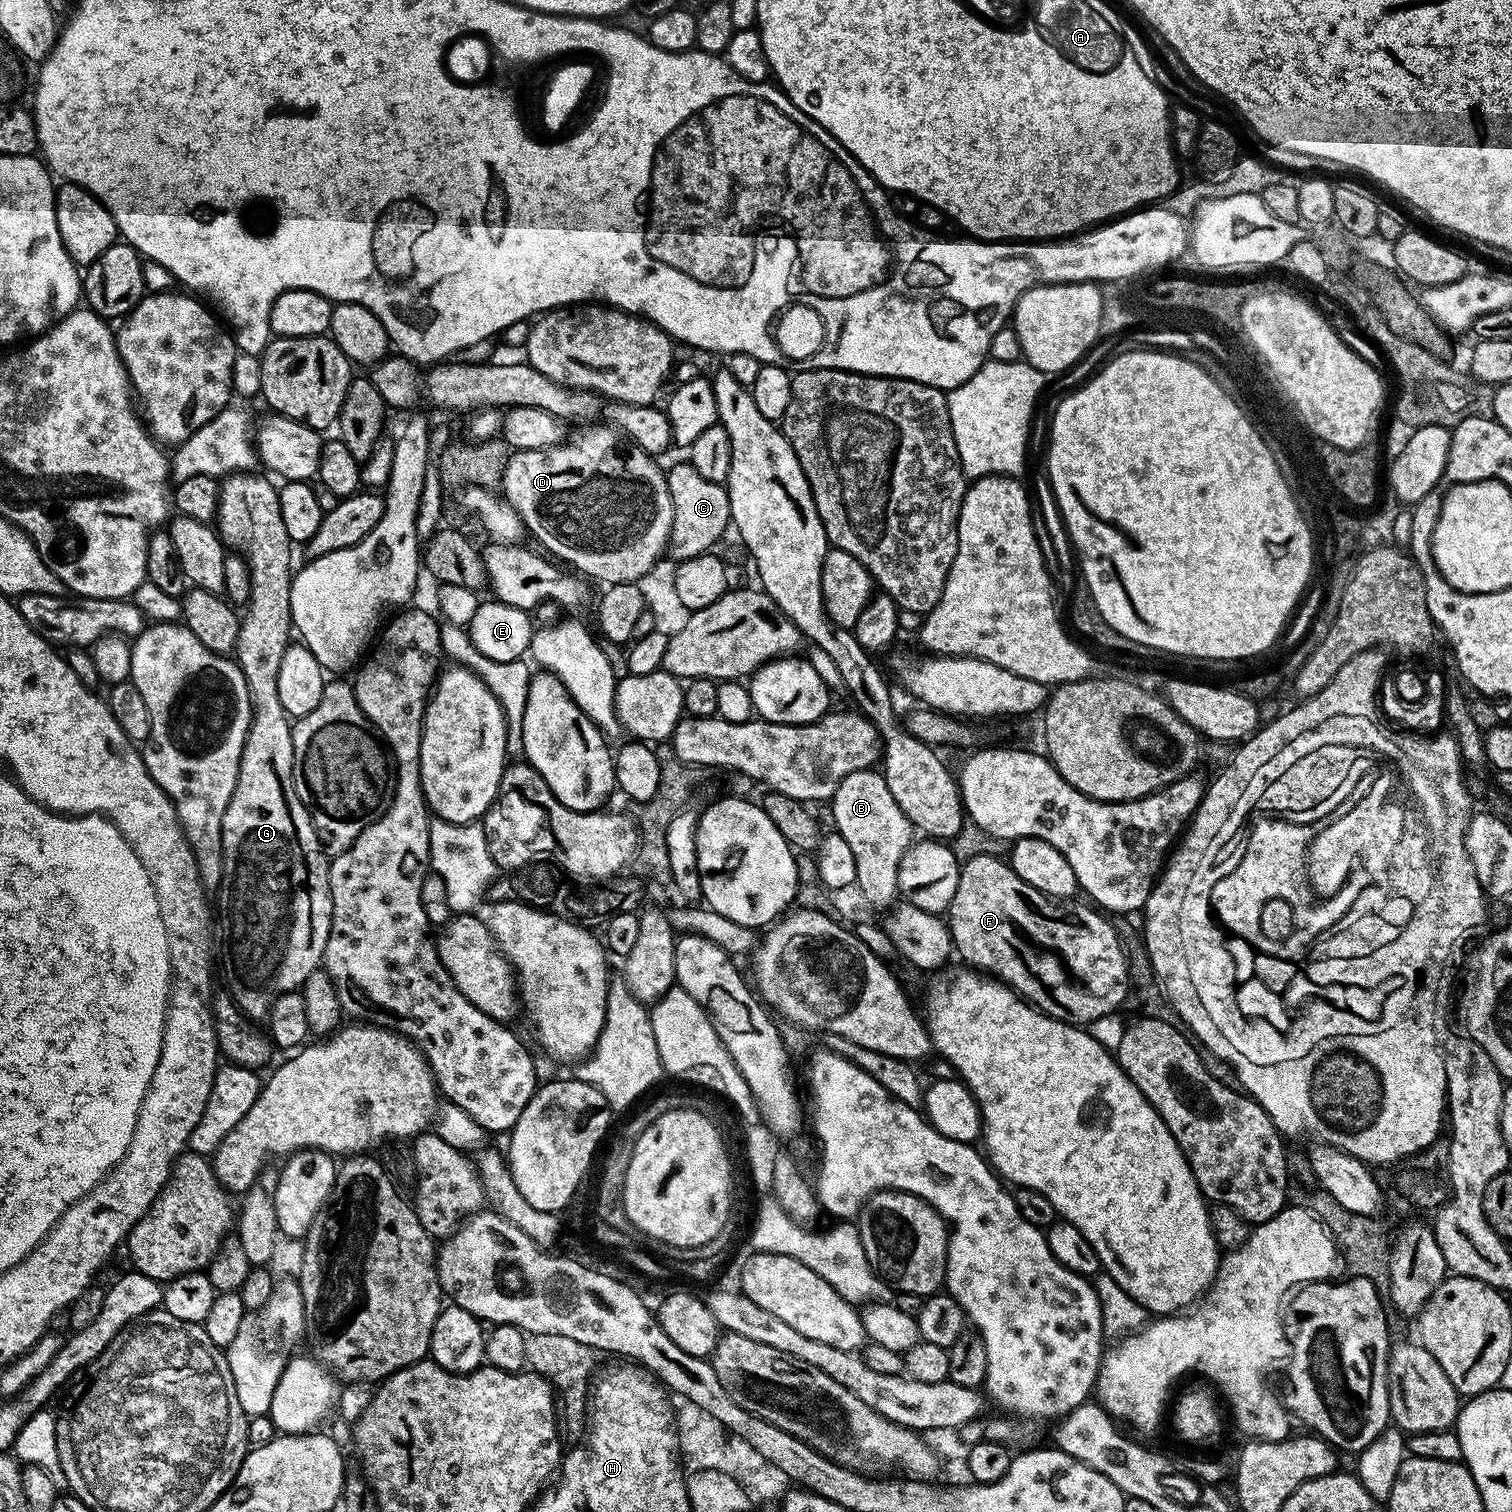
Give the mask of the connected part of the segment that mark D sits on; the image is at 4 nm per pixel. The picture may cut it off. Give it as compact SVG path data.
M596 422L591 426L581 428L581 432L572 432L567 442L556 444L552 448L539 448L538 450L526 450L525 452L519 450L513 451L511 455L509 455L508 464L505 466L502 496L505 500L508 500L510 506L517 511L517 514L524 521L525 529L527 529L531 535L532 532L536 535L537 542L541 544L539 547L541 549L549 548L549 550L553 552L551 555L555 557L557 561L565 560L566 563L573 564L573 566L568 566L575 569L577 573L583 574L589 581L601 580L601 585L604 586L609 584L637 583L653 568L661 552L663 554L667 547L673 524L673 491L668 486L665 469L663 467L660 468L655 463L657 461L651 455L648 455L643 449L637 447L631 437L621 432L619 428L613 427L605 422Z

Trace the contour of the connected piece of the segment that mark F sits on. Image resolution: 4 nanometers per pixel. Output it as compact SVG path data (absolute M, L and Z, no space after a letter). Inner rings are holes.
M978 856L961 863L958 890L954 890L946 923L952 932L955 951L964 959L961 961L965 965L1003 980L1028 1003L1056 1020L1088 1026L1104 1015L1115 1013L1120 1008L1119 1004L1127 998L1128 988L1130 992L1128 957L1121 937L1118 932L1116 936L1107 915L1087 903L1072 903L1076 902L1053 900L1051 896L1042 894L1042 890L1034 890L1034 886L1022 882L1007 859Z

